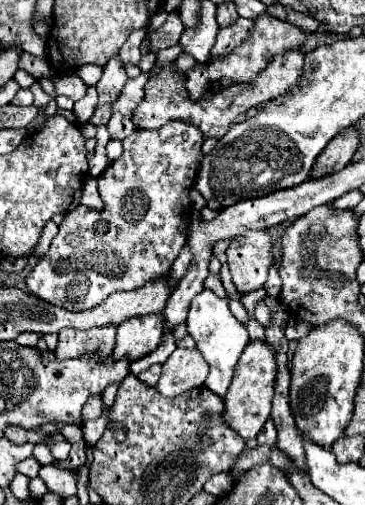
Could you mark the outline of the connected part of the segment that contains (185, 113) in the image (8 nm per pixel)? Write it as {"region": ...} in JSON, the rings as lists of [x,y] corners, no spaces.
{"region":[[[289,50],[283,54],[273,56],[273,60],[267,64],[265,72],[253,80],[253,84],[231,84],[221,90],[211,90],[201,96],[201,100],[193,102],[189,98],[189,92],[185,92],[185,72],[177,74],[177,68],[173,64],[167,64],[163,68],[153,66],[153,76],[145,84],[145,98],[143,102],[133,110],[133,124],[135,128],[161,128],[171,120],[181,120],[187,124],[195,124],[205,138],[223,138],[227,128],[233,124],[233,120],[247,112],[250,108],[256,107],[257,104],[263,104],[285,94],[297,80],[301,78],[301,66],[303,66],[303,52],[299,50]]]}

